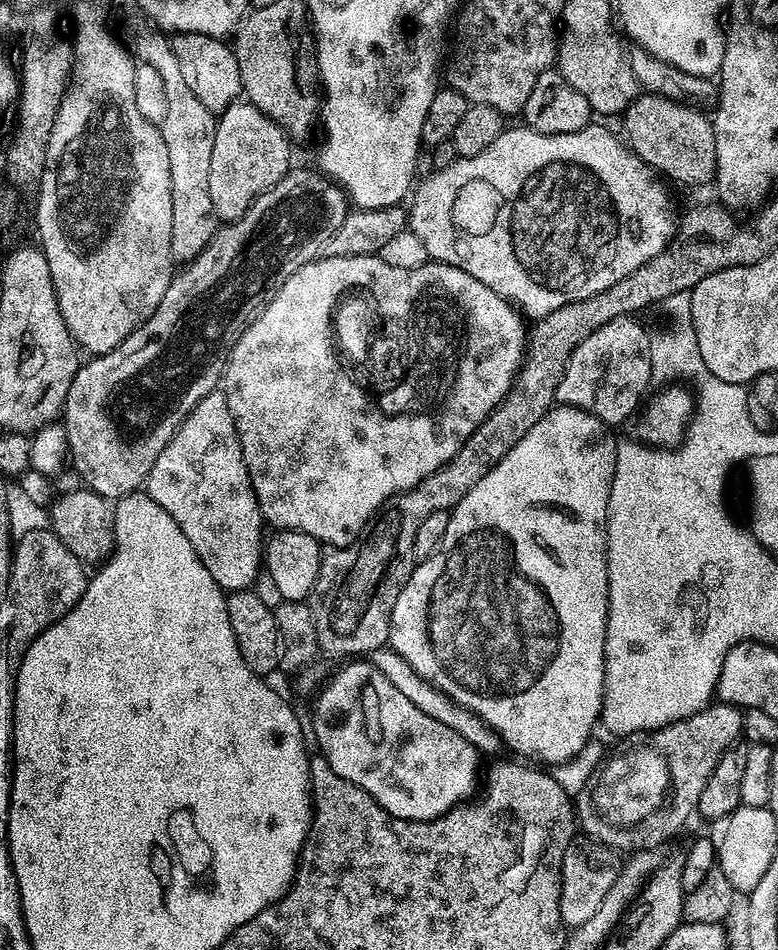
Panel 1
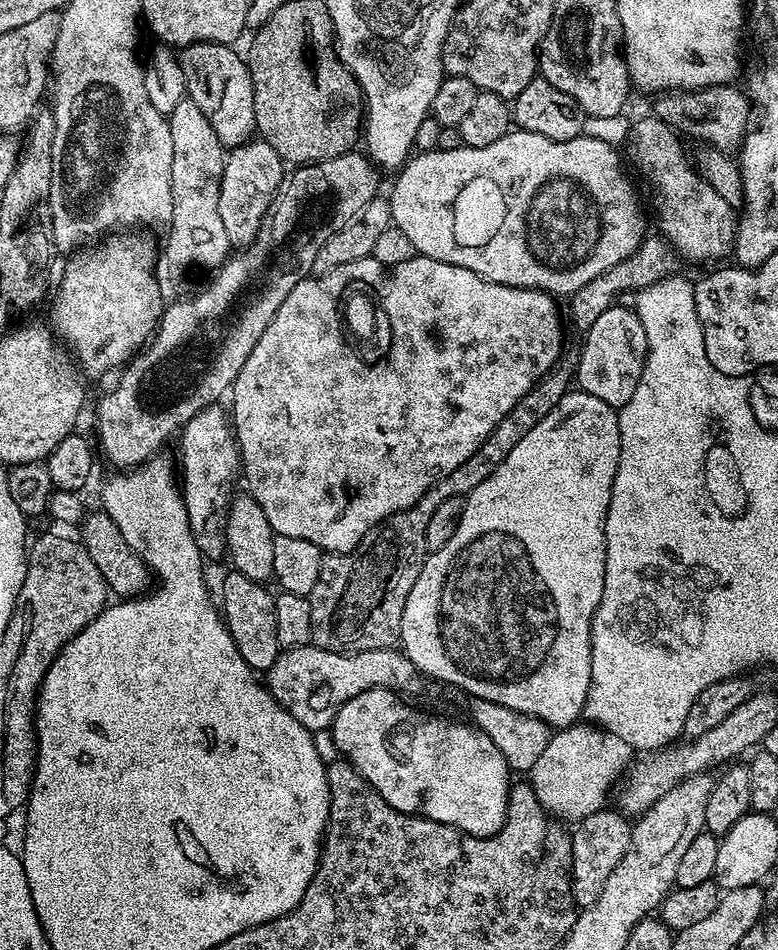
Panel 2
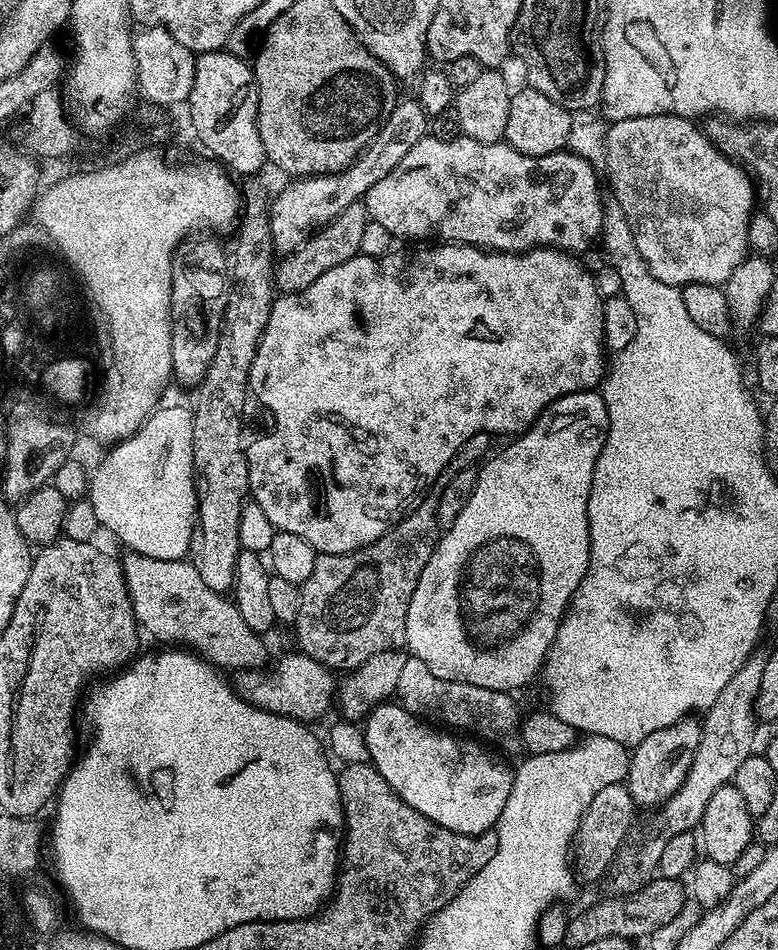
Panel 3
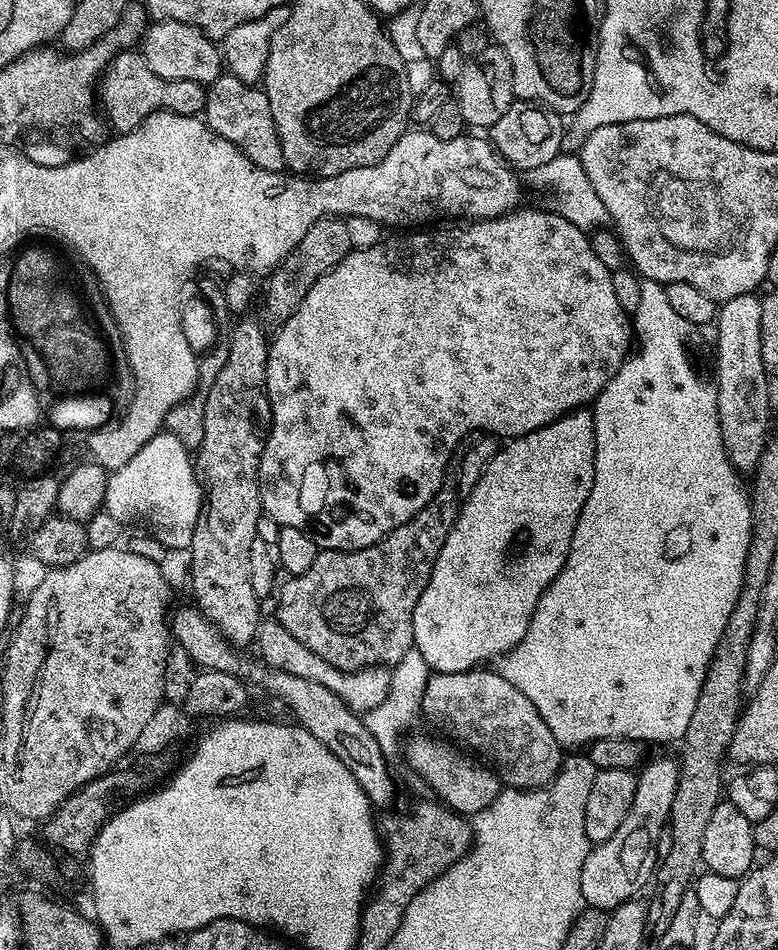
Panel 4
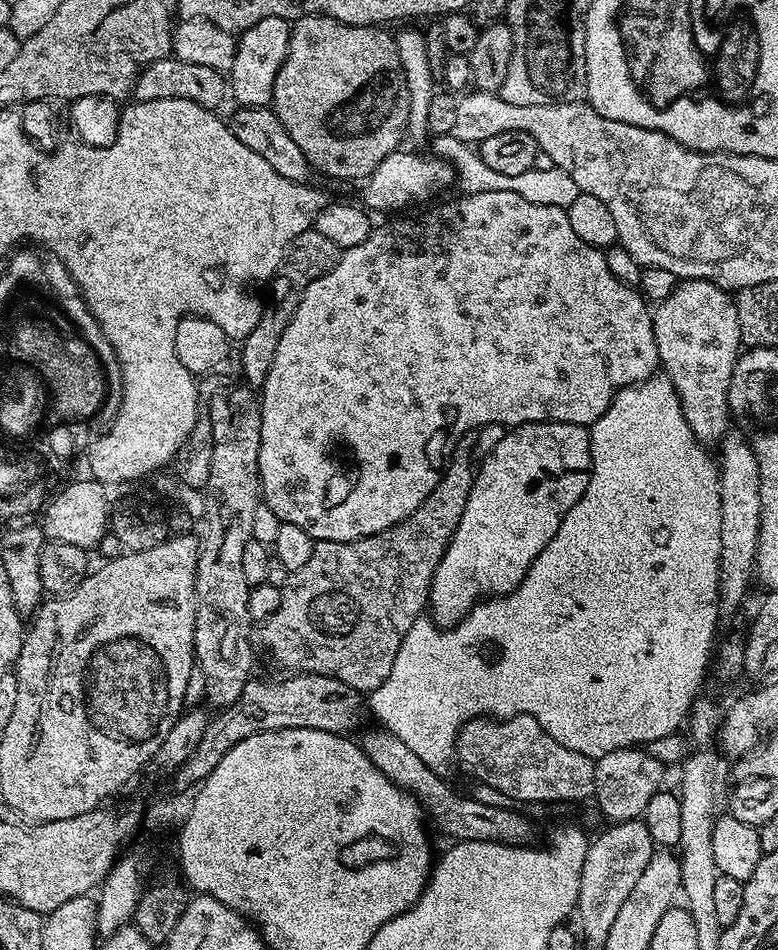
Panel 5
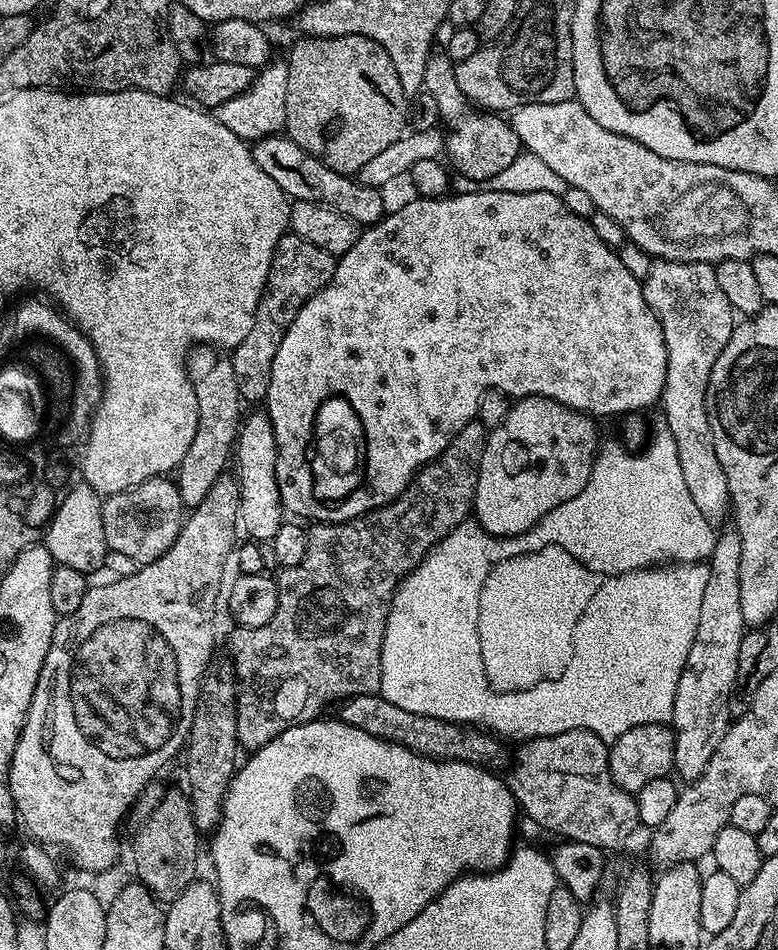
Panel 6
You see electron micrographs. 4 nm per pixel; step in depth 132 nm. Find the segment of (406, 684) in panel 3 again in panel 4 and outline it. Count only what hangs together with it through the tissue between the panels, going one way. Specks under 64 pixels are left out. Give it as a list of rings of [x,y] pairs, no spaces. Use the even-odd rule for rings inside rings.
[[[481,666],[468,672],[429,675],[420,699],[423,719],[437,724],[449,736],[445,737],[461,749],[479,754],[483,763],[499,776],[501,785],[540,788],[555,778],[562,763],[562,745],[538,714],[534,702],[522,690],[510,686],[499,671],[488,670]]]

